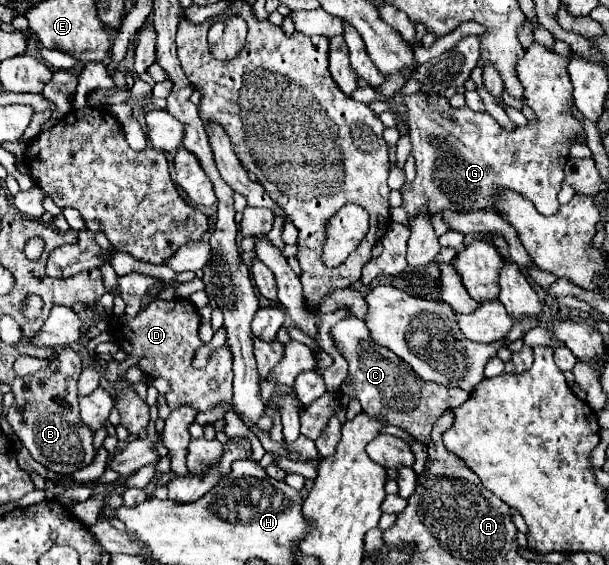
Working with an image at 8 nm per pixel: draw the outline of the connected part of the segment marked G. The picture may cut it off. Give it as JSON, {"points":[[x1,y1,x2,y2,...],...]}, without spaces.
{"points":[[534,42,524,58,518,62,518,78,526,88,526,102,536,112,536,122,530,122,526,128,516,128,514,132,506,132,498,126,498,122,490,114,470,112,470,108,452,108,448,98,444,96,426,96,426,94,408,94,404,96,406,114,408,114,408,130,412,142,412,154,416,158,416,178,410,188,400,188,402,206,408,214,408,226,416,218,418,208,426,208,426,212,478,212,478,210,494,210,492,196,498,190,514,190,520,196,528,198,540,214,556,214,558,212,558,192,564,180,564,166,568,160,568,150,572,146,572,136,582,134,582,124,570,116,570,100,572,100,572,84,568,76,568,60,556,52,548,52,542,44]]}

